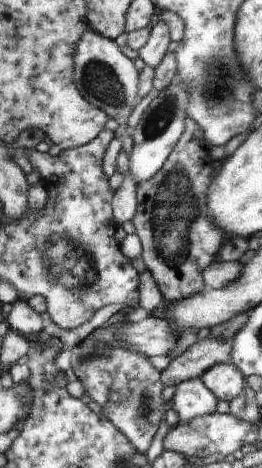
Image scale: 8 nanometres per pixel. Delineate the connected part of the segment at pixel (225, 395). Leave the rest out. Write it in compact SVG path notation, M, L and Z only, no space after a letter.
M234 364L214 365L204 372L201 380L220 401L225 402L236 399L244 387L244 374Z

